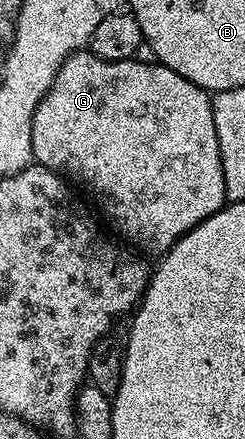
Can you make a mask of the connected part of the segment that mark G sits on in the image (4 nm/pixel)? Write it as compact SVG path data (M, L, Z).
M86 48L79 50L76 54L70 54L68 60L64 60L60 72L56 72L56 80L50 85L50 91L40 100L32 116L32 152L34 153L33 161L37 165L48 167L79 187L82 185L98 201L99 208L114 221L115 228L127 238L125 241L139 251L147 250L147 252L142 251L147 255L167 254L188 231L196 228L196 224L208 220L208 216L215 214L228 202L224 184L224 168L220 160L220 140L216 140L216 120L211 95L201 90L196 84L192 84L192 80L184 80L184 76L172 72L172 68L163 66L159 61L138 63L133 58L119 62L100 60L100 56L91 54Z

